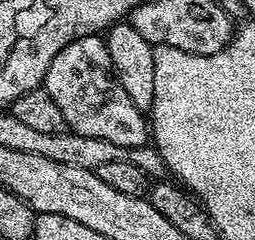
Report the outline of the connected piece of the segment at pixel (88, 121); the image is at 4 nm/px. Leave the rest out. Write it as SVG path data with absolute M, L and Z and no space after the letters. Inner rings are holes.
M101 34L80 37L64 45L64 49L52 57L52 65L48 65L44 89L48 97L52 97L56 109L60 109L71 132L127 149L148 143L147 116L132 105L132 97L128 97L126 90L118 84Z

